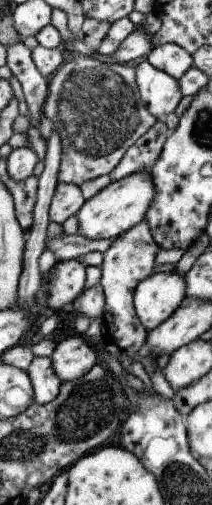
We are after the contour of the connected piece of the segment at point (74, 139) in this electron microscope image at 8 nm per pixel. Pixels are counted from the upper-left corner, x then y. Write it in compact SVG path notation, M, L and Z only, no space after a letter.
M78 54L72 60L61 63L48 78L47 85L41 114L52 122L51 130L60 139L58 183L72 183L79 187L86 180L109 174L126 150L157 121L143 106L135 83L135 67L126 66L124 63L105 63L93 57L93 54Z

